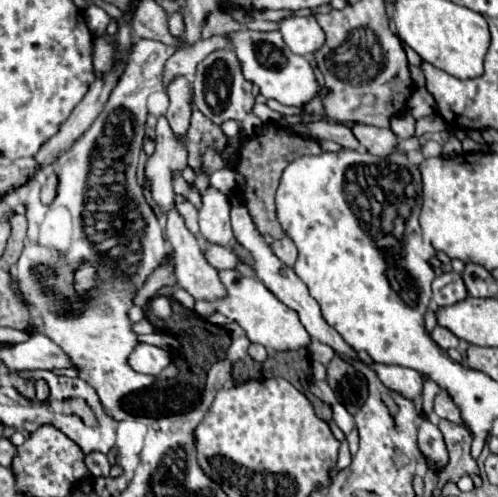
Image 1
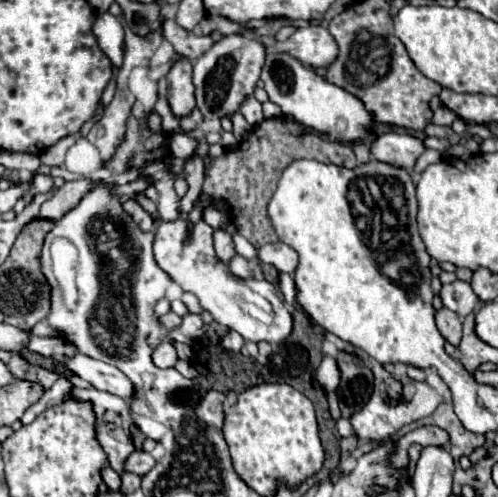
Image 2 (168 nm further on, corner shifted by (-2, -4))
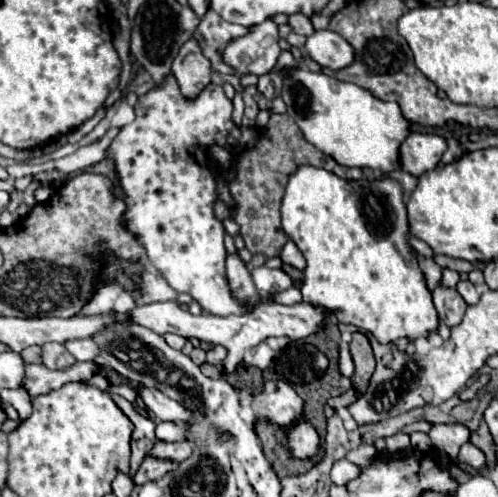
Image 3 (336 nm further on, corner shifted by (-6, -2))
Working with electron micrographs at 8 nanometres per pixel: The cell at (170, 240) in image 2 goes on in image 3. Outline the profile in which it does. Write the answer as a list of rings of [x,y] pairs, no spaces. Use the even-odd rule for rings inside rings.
[[[170,74],[164,84],[156,84],[150,92],[140,96],[134,110],[136,120],[124,126],[108,146],[108,156],[114,160],[114,170],[126,196],[126,212],[122,214],[124,228],[136,236],[138,244],[146,250],[148,262],[162,272],[166,282],[176,292],[190,294],[210,314],[228,316],[252,310],[252,306],[240,306],[228,288],[224,270],[224,226],[222,220],[214,216],[214,204],[218,200],[216,174],[208,162],[208,148],[224,146],[226,136],[234,128],[232,100],[224,94],[220,84],[208,84],[192,100],[184,98],[176,78]]]

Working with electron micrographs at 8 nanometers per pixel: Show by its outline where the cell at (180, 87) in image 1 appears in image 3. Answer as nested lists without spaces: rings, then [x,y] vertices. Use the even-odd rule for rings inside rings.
[[[190,38],[178,52],[172,64],[172,74],[176,76],[180,90],[186,98],[196,98],[208,84],[212,76],[210,60],[202,56],[198,40]]]

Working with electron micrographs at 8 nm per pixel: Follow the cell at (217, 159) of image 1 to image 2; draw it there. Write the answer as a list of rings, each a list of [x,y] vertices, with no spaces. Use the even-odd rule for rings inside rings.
[[[270,118],[258,124],[252,134],[240,142],[234,150],[226,150],[218,158],[210,158],[210,164],[204,170],[202,194],[208,194],[212,200],[222,200],[230,208],[232,222],[238,228],[238,234],[246,236],[254,248],[260,248],[268,242],[276,242],[276,230],[266,212],[268,202],[276,190],[276,184],[282,176],[282,170],[298,158],[314,158],[318,162],[330,162],[336,166],[354,168],[356,158],[350,146],[340,142],[326,142],[314,134],[306,132],[308,128],[286,118]]]

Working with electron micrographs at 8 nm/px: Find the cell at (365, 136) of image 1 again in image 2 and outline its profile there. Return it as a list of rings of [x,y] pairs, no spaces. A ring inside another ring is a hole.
[[[388,132],[372,140],[370,152],[376,160],[388,162],[400,168],[412,168],[416,158],[424,152],[424,144],[410,136],[410,134],[398,134],[398,132]]]

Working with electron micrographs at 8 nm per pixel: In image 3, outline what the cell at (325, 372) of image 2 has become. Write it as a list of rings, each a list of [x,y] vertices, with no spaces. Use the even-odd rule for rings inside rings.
[[[344,332],[342,344],[340,344],[340,372],[350,378],[354,374],[354,364],[352,364],[352,358],[350,358],[350,348],[348,348],[346,338],[350,338],[348,332]]]

